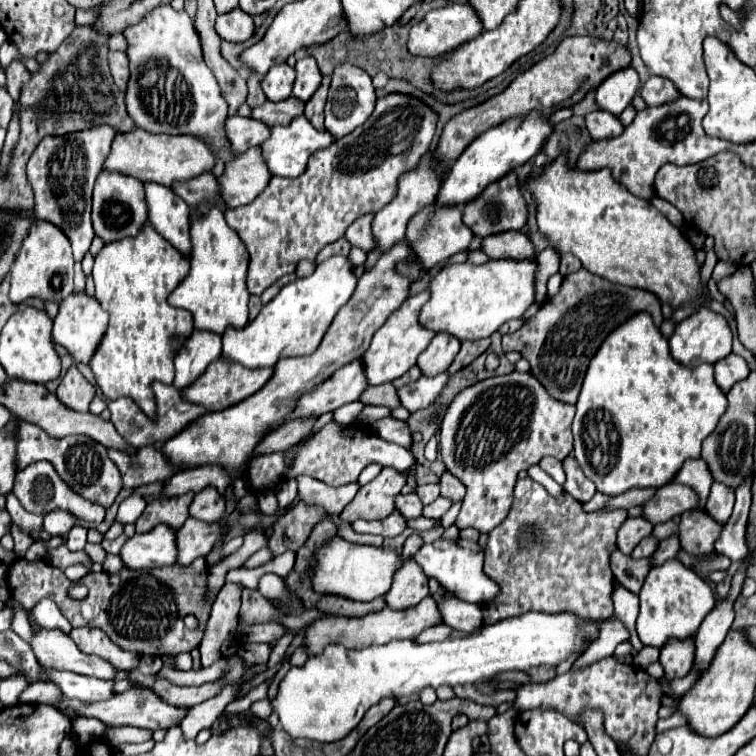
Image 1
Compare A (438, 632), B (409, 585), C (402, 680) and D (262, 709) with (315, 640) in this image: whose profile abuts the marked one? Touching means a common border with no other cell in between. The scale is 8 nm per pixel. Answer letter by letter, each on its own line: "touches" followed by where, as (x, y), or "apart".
A: touches (428, 627)
B: touches (408, 607)
C: touches (362, 647)
D: apart

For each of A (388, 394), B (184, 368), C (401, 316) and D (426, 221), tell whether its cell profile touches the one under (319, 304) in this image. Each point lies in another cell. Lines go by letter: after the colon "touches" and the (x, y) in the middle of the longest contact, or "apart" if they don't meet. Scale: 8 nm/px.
A: apart
B: touches (221, 345)
C: apart
D: apart

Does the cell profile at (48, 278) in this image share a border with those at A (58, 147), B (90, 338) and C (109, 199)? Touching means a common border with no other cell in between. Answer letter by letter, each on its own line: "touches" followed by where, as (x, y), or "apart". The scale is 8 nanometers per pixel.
A: touches (59, 231)
B: touches (65, 295)
C: apart

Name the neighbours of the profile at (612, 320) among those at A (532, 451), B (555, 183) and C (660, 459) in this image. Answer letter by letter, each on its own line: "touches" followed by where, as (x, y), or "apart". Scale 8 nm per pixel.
A: touches (548, 391)
B: touches (623, 284)
C: touches (605, 339)

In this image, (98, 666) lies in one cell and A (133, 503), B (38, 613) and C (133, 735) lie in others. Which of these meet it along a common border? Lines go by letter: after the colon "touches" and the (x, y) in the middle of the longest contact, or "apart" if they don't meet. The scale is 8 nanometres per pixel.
A: apart
B: touches (55, 628)
C: apart

